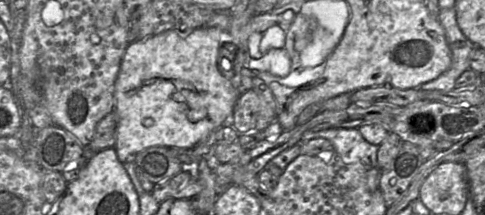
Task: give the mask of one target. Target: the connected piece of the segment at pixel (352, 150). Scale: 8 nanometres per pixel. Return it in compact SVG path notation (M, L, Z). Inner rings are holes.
M331 128L320 131L304 132L301 141L315 138L329 140L336 153L344 163L361 163L366 168L378 168L378 146L367 142L358 128Z

